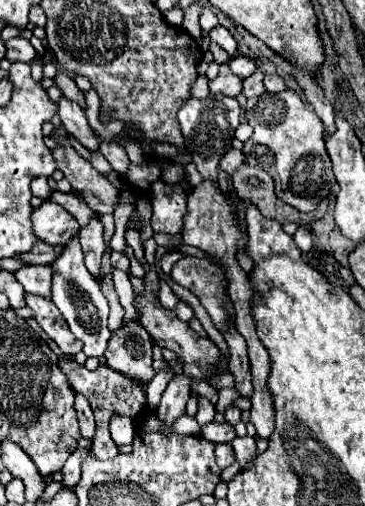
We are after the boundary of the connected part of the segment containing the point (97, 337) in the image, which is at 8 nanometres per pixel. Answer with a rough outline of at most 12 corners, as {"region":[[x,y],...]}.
{"region":[[80,235],[52,261],[52,301],[102,357],[108,301],[84,267]]}

